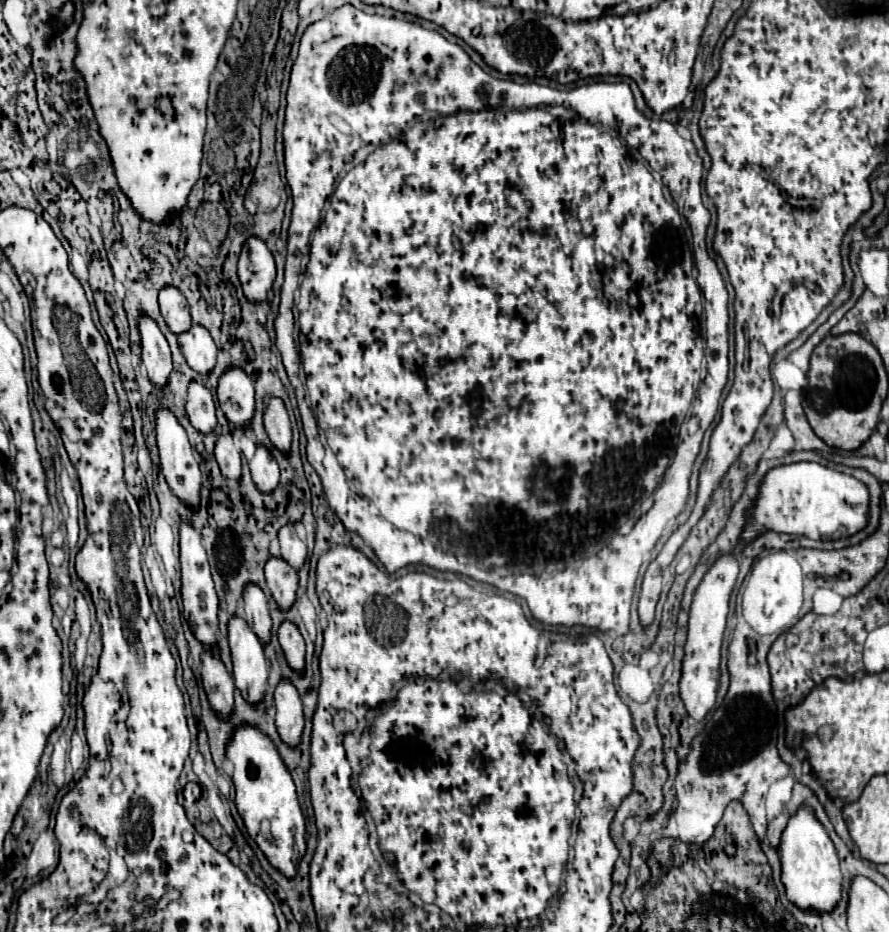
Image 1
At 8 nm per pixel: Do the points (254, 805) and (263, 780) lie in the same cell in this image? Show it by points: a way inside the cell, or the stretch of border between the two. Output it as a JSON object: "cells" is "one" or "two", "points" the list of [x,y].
{"cells":"one","points":[[255,791]]}

